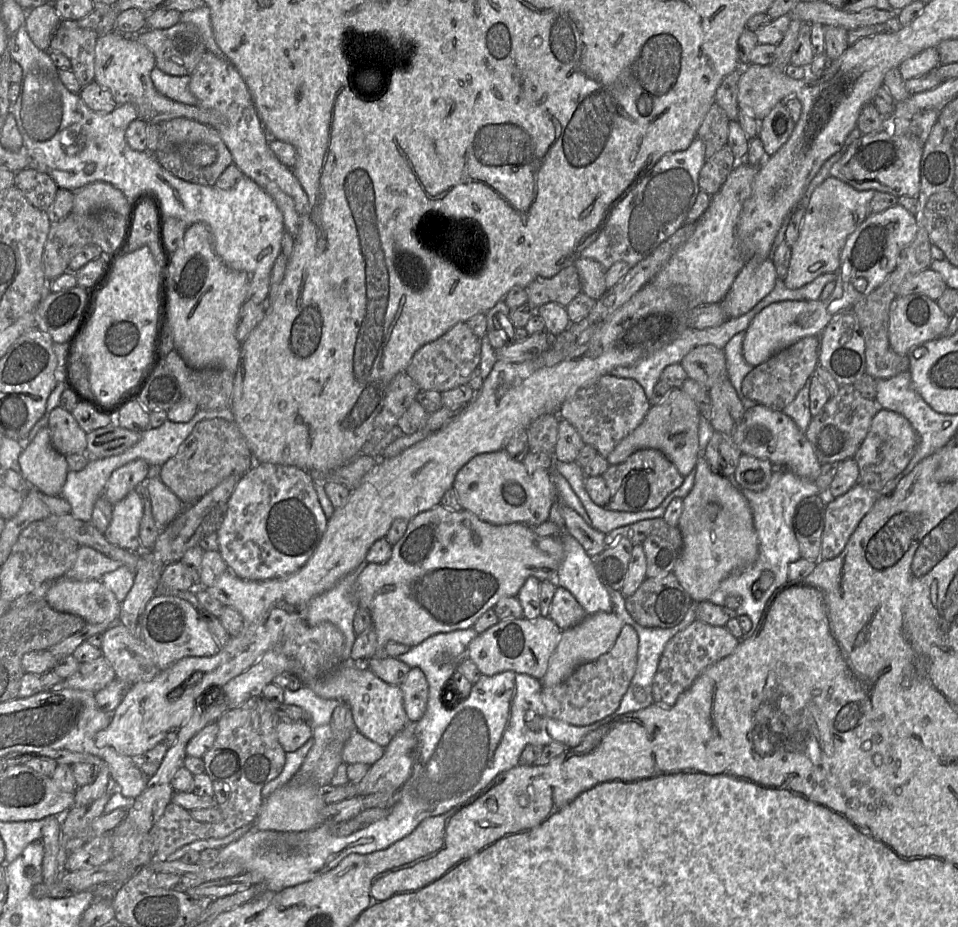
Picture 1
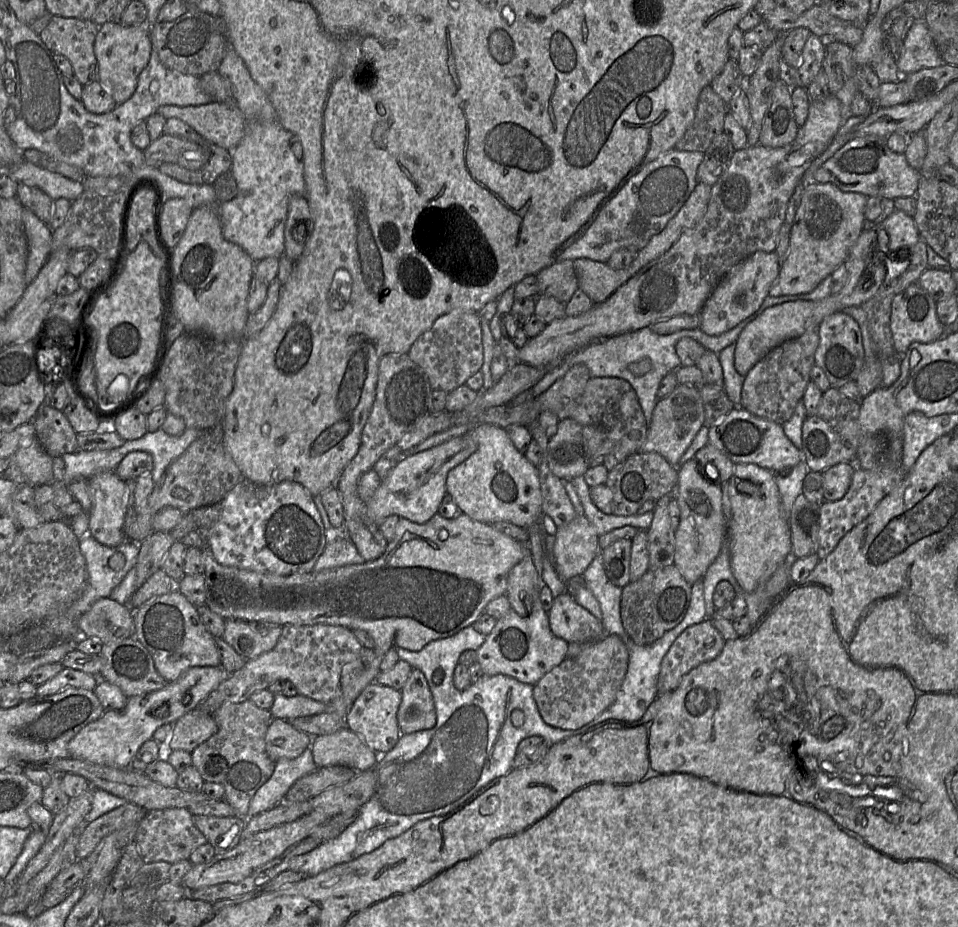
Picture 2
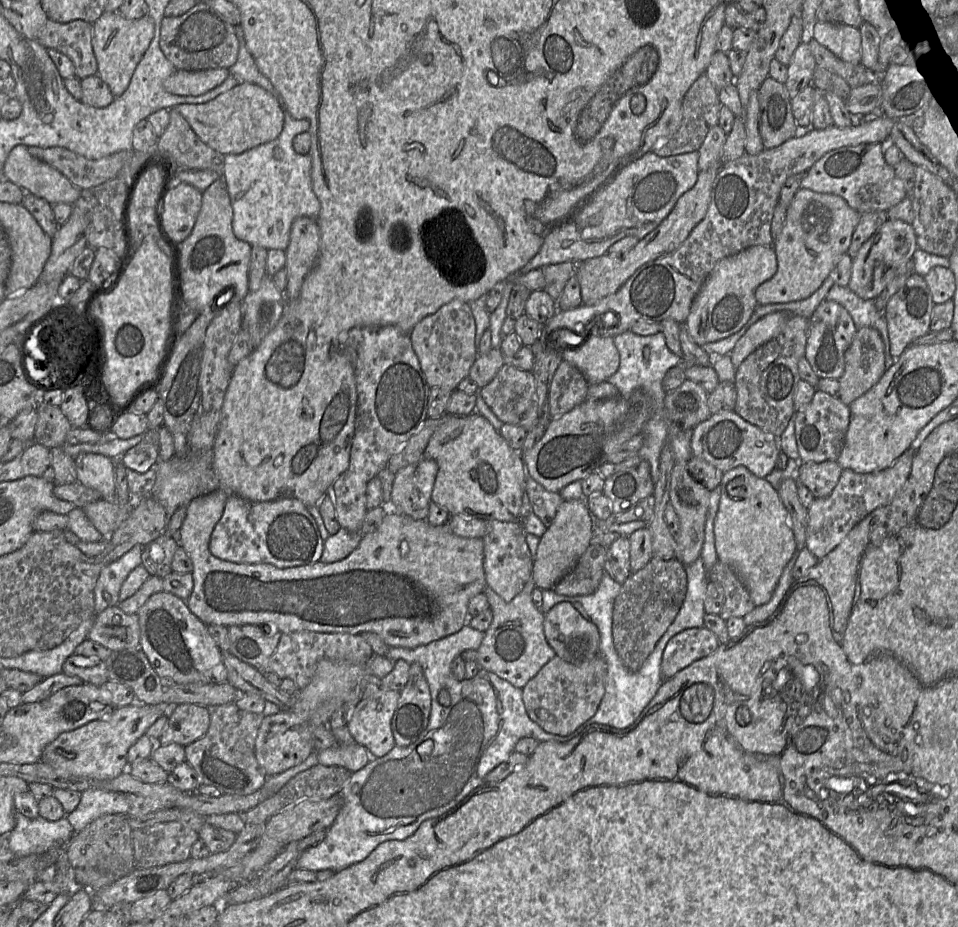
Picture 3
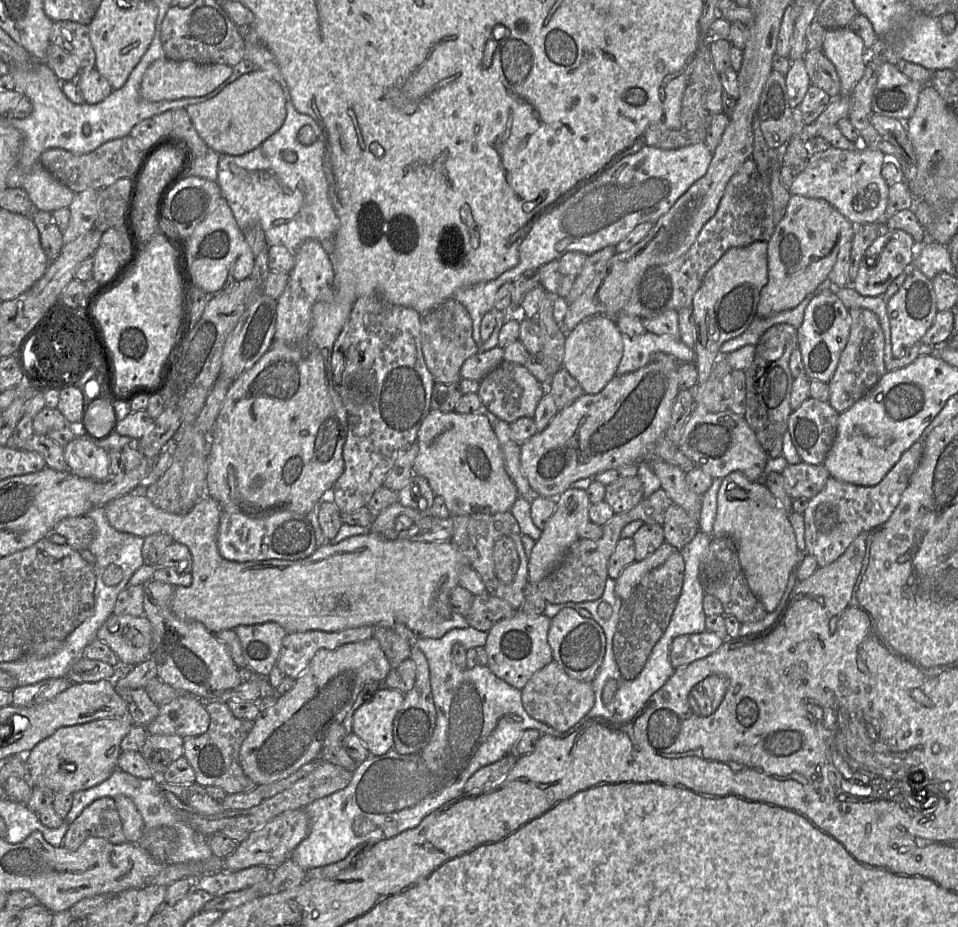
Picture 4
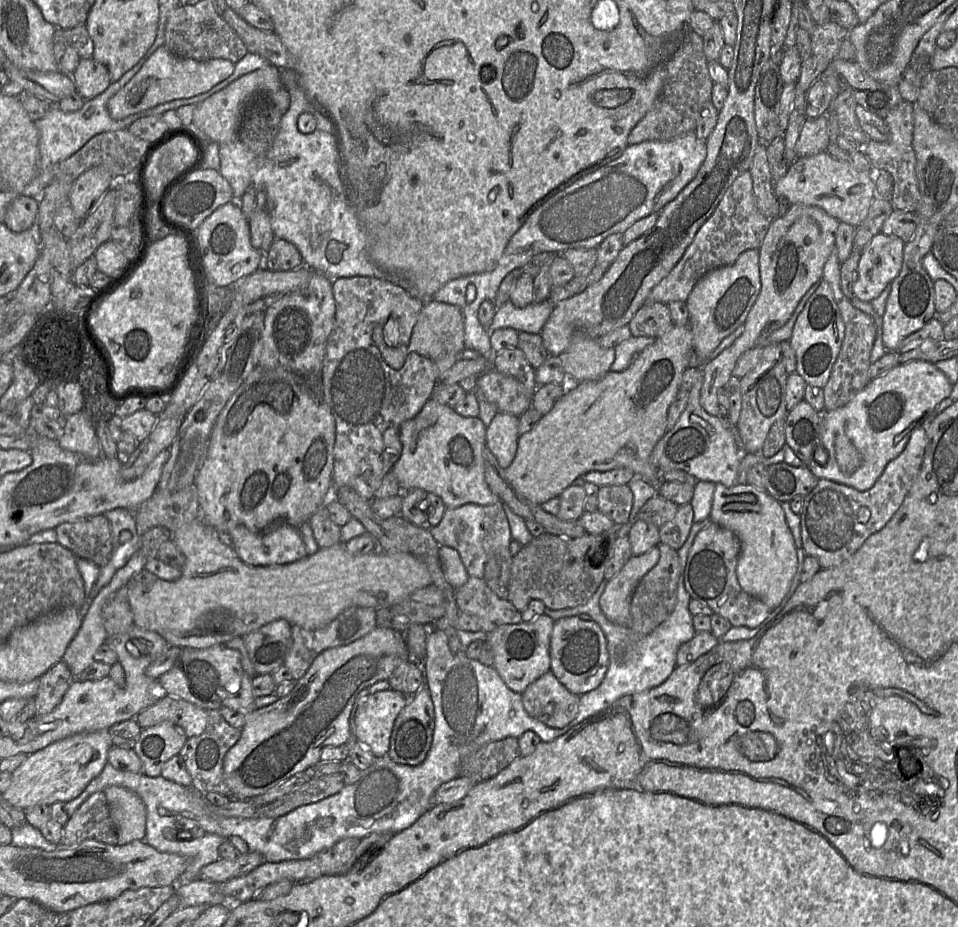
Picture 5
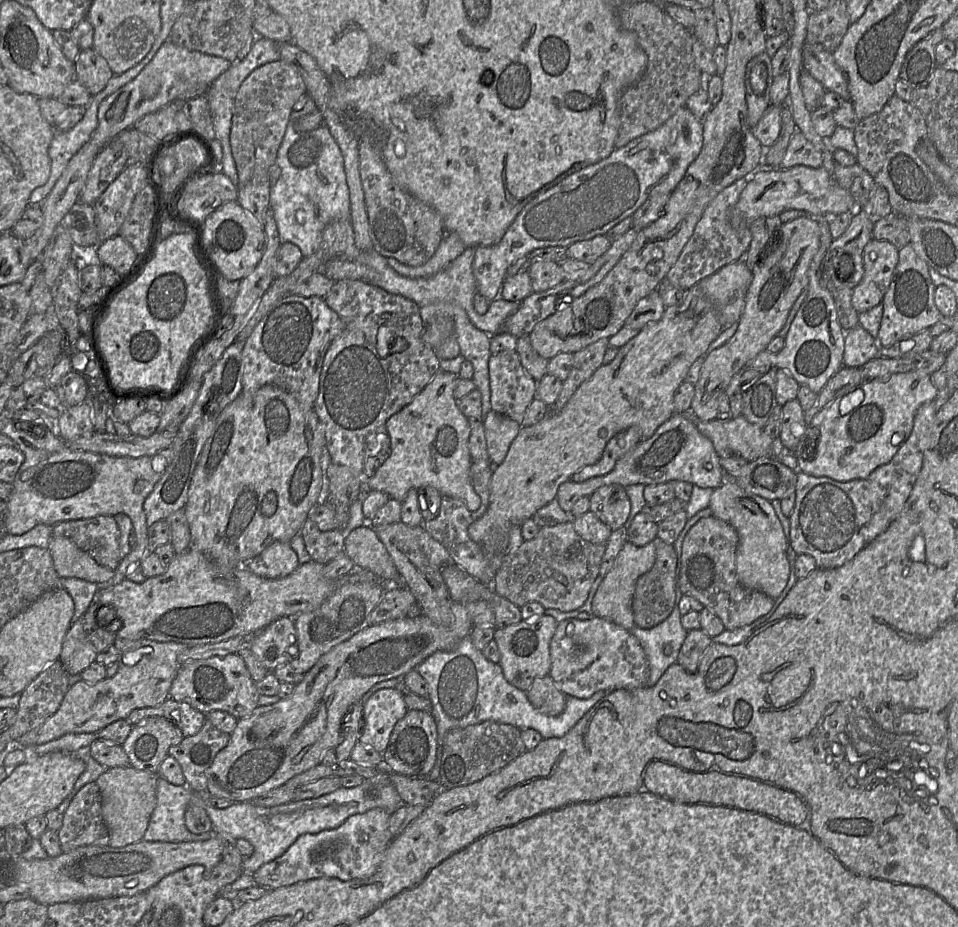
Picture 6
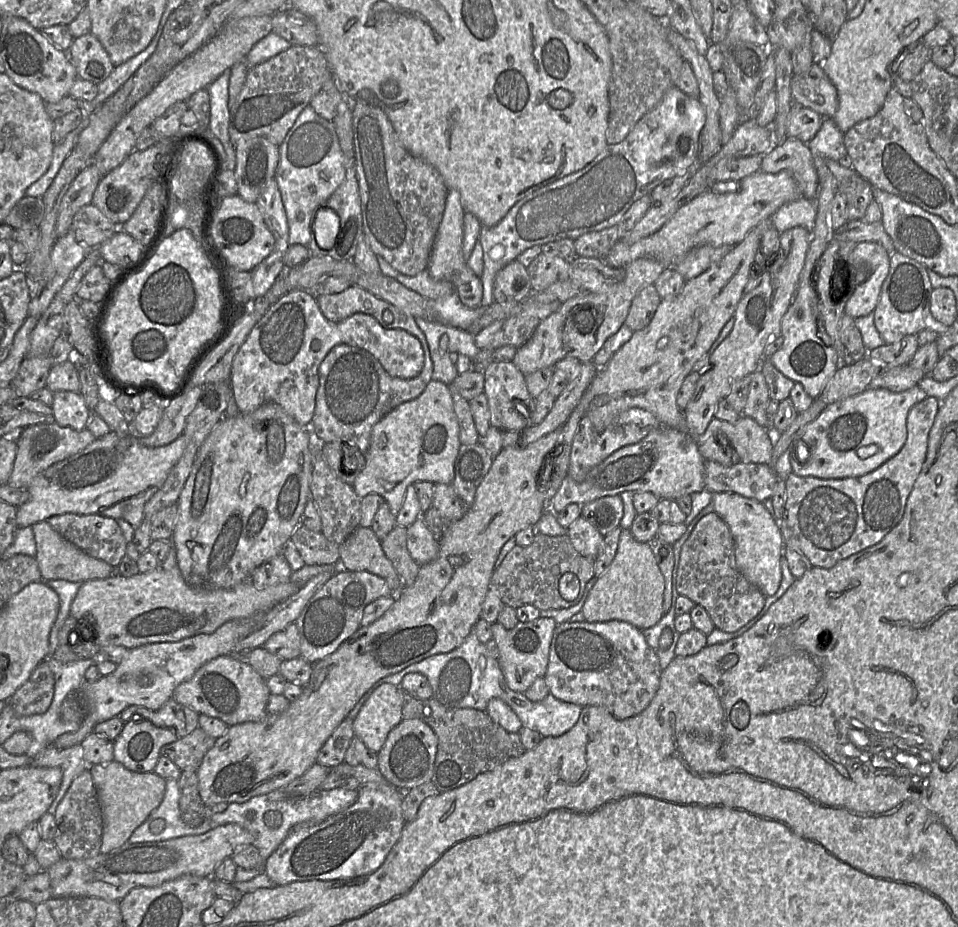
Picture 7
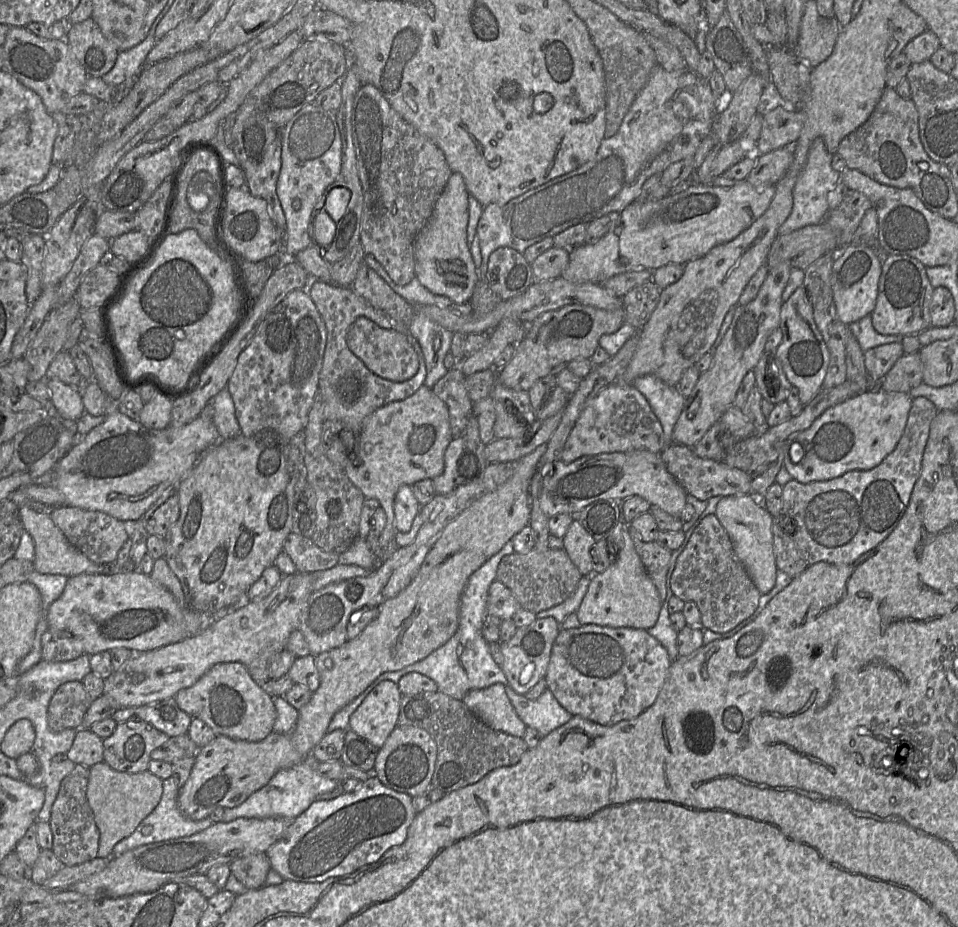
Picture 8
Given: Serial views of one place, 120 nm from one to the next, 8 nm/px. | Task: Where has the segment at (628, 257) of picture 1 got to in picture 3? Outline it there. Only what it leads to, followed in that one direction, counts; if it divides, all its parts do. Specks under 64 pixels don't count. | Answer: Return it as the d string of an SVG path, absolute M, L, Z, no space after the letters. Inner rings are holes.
M699 151L672 156L647 152L599 187L570 218L551 227L539 252L521 270L501 282L514 284L518 275L550 264L582 263L607 253L612 244L627 236L644 238L668 216L680 196L695 185L698 160Z

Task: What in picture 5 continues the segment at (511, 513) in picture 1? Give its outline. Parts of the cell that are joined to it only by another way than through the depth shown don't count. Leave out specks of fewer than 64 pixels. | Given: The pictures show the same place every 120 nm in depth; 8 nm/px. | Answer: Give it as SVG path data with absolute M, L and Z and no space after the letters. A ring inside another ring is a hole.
M430 398L414 418L401 426L402 452L390 472L396 476L403 492L419 488L436 494L443 500L446 508L457 508L464 504L496 504L500 499L491 491L484 476L483 450L486 445L486 429L479 417L462 417L453 408Z

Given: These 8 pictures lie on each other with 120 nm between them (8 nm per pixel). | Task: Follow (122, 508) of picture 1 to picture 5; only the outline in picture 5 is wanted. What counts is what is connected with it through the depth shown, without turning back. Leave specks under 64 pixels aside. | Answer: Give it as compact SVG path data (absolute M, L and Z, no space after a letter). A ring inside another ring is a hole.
M83 410L64 416L63 426L63 435L57 440L63 449L82 454L89 459L103 457L95 423Z

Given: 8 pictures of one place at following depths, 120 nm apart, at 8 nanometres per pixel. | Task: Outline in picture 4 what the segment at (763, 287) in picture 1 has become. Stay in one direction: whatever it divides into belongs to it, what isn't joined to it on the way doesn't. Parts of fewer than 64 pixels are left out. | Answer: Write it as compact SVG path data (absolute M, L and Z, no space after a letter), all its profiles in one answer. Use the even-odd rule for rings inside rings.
M755 241L746 247L731 248L707 271L692 298L694 324L694 365L697 386L708 380L718 360L719 347L743 333L756 316L760 291L768 281L767 243Z

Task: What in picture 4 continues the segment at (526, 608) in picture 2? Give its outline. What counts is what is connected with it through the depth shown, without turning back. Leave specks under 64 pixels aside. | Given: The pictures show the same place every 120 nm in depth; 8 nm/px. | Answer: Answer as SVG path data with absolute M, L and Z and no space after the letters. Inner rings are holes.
M509 511L496 514L476 513L451 517L453 534L450 542L459 550L467 564L477 572L485 585L486 591L492 596L506 601L513 609L520 610L525 599L524 588L528 582L528 557L520 540L521 532L515 518ZM500 537L507 537L512 540L519 559L517 571L508 584L501 583L494 571L493 548Z

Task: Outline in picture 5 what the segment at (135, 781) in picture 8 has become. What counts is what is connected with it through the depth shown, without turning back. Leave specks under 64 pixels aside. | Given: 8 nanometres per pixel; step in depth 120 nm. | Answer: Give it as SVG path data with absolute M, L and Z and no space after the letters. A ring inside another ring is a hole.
M109 786L103 792L117 834L117 845L144 840L147 810L142 799L120 786Z

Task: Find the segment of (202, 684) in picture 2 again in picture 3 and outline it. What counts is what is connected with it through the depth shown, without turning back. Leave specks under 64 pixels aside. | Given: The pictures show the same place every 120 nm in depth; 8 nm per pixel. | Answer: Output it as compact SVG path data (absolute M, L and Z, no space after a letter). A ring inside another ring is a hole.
M137 701L127 706L117 707L104 718L61 733L44 748L40 761L59 772L68 772L76 776L99 780L116 778L128 766L127 753L130 747L158 718L167 715L171 708L166 704L150 705Z

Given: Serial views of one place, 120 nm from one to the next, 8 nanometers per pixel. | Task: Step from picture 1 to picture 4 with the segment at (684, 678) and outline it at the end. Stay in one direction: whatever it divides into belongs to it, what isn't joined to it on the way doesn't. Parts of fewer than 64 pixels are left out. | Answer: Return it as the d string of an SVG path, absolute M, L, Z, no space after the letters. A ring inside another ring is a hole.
M709 631L677 636L669 650L671 665L678 669L704 658L716 651L722 642L723 639Z

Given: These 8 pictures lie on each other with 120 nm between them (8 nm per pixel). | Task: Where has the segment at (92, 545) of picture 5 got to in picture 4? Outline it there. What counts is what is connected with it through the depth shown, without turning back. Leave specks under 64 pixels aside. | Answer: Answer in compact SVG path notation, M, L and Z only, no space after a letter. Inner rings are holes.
M84 515L61 520L52 532L63 536L67 545L73 549L82 551L89 547L96 535L97 527L92 518Z

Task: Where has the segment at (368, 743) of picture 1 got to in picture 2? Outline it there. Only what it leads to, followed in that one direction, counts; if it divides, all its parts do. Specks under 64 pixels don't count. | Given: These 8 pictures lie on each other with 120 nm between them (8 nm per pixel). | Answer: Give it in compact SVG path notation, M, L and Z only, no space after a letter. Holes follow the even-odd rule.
M347 726L331 734L313 737L311 748L318 768L345 765L360 773L373 769L380 757Z

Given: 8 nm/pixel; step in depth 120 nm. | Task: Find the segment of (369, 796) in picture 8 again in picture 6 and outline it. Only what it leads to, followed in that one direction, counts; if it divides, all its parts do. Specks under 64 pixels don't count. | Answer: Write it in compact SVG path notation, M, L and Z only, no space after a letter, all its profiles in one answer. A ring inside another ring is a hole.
M373 808L348 817L340 826L316 834L303 834L278 858L262 865L253 874L258 886L278 889L317 878L353 880L373 875L380 866L390 842L390 814Z

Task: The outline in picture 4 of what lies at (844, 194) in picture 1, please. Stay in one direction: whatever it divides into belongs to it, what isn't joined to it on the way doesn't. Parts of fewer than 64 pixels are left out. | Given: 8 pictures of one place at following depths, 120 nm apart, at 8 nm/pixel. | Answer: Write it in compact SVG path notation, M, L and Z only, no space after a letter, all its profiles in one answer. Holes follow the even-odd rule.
M791 195L785 216L776 225L773 235L767 242L768 281L760 291L756 317L768 318L798 306L809 293L828 279L841 245L852 239L855 230L856 225L826 200Z

